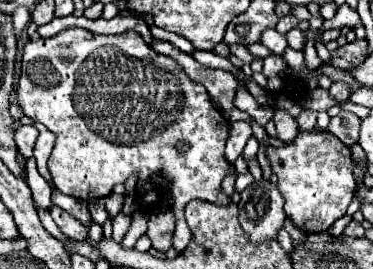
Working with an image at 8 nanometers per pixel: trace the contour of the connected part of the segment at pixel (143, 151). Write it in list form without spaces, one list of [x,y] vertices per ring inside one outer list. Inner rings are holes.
[[[66,28],[52,38],[30,40],[22,54],[22,74],[18,80],[16,102],[24,116],[44,124],[54,136],[54,148],[48,160],[52,180],[56,188],[78,200],[104,198],[112,188],[132,172],[140,172],[140,192],[144,204],[152,206],[158,200],[150,178],[158,172],[166,172],[166,190],[172,192],[174,204],[172,212],[176,216],[174,248],[182,252],[192,232],[184,220],[184,208],[190,200],[204,200],[218,206],[232,202],[230,196],[222,192],[222,178],[234,172],[230,162],[224,158],[224,144],[228,138],[228,120],[214,108],[210,94],[192,82],[182,66],[170,56],[154,52],[138,32],[122,32],[116,36],[98,36],[84,28]],[[188,142],[188,152],[178,152],[176,144]]]

